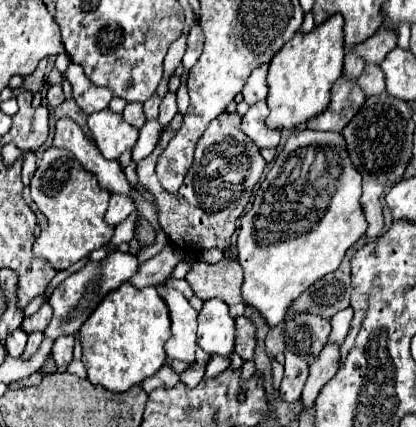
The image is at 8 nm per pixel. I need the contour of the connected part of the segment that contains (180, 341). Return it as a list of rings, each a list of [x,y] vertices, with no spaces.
[[[159,284],[159,286],[155,286],[155,290],[167,304],[169,318],[171,318],[171,334],[173,336],[165,342],[167,358],[193,364],[195,348],[197,348],[197,310],[175,288]]]

